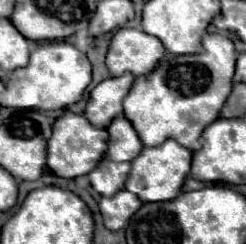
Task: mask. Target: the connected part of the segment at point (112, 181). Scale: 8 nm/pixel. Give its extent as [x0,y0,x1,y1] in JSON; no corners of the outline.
[89,159,131,197]

